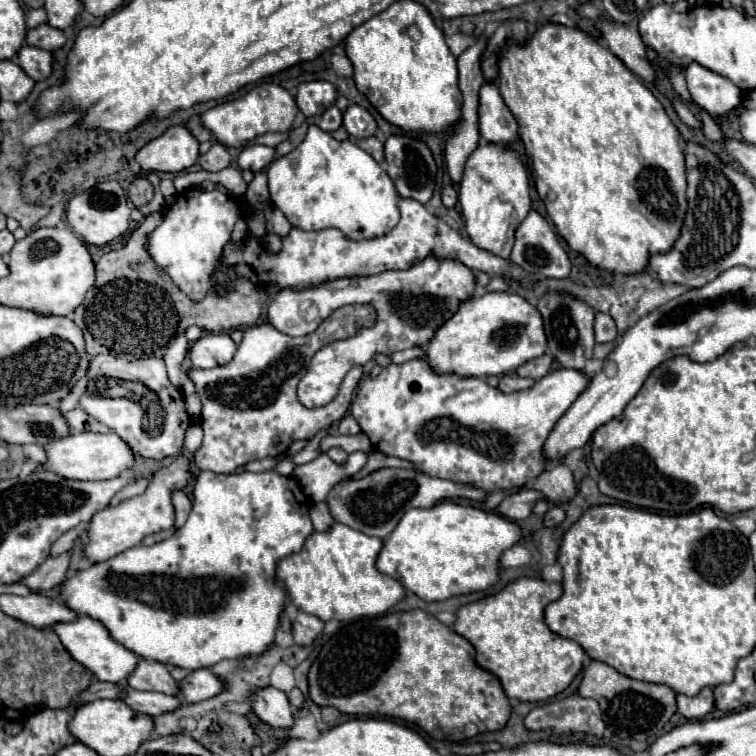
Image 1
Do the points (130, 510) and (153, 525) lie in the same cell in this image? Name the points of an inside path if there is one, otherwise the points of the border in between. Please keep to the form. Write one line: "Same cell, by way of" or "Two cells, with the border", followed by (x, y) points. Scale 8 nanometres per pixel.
Same cell, by way of (149, 511)

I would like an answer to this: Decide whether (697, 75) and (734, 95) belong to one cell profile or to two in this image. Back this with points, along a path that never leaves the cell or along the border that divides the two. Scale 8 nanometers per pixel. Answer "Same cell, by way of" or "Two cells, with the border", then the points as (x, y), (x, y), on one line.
Same cell, by way of (725, 85)

